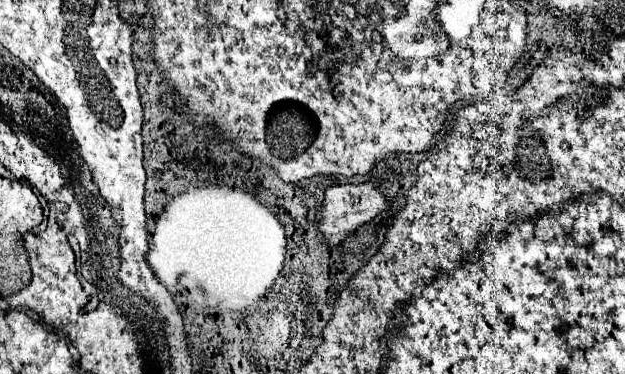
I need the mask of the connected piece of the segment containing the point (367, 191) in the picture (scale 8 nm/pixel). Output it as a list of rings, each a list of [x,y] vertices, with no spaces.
[[[362,183],[362,185],[334,185],[326,189],[322,215],[318,229],[324,235],[324,241],[328,247],[340,245],[350,233],[354,233],[358,227],[368,223],[372,217],[376,217],[380,211],[386,209],[386,199],[378,189],[380,183]]]

